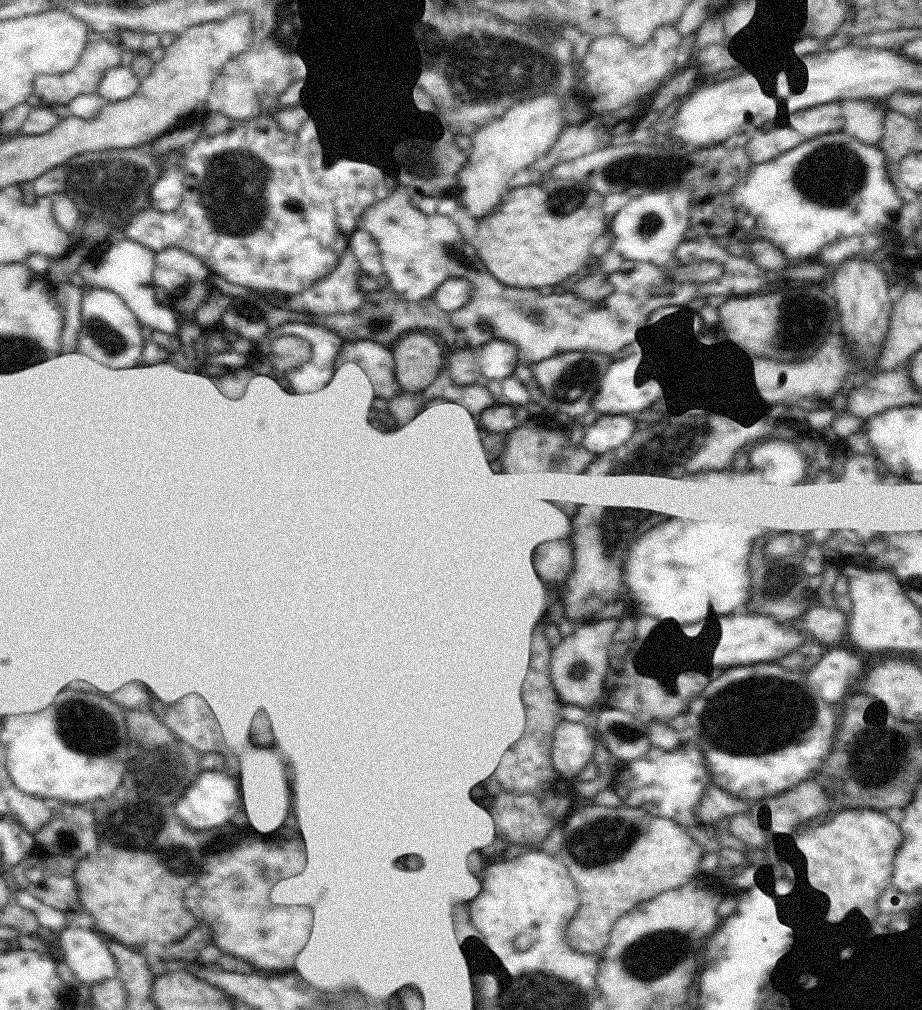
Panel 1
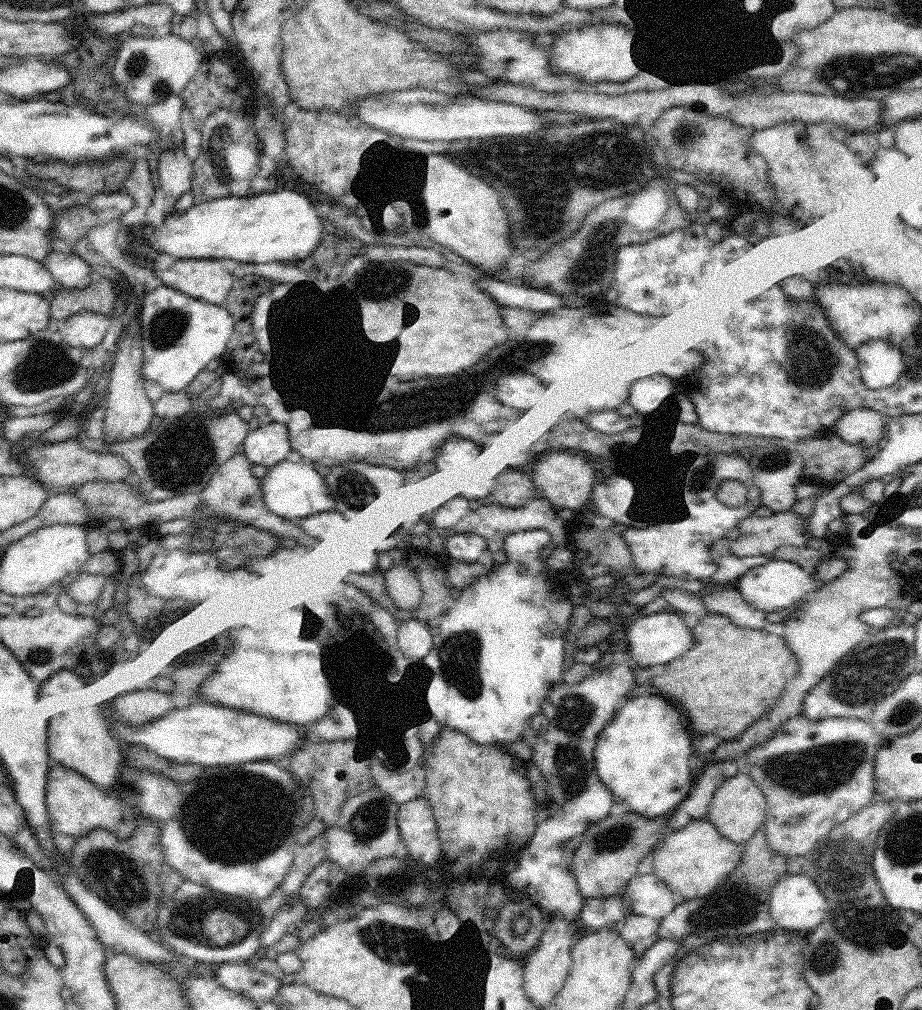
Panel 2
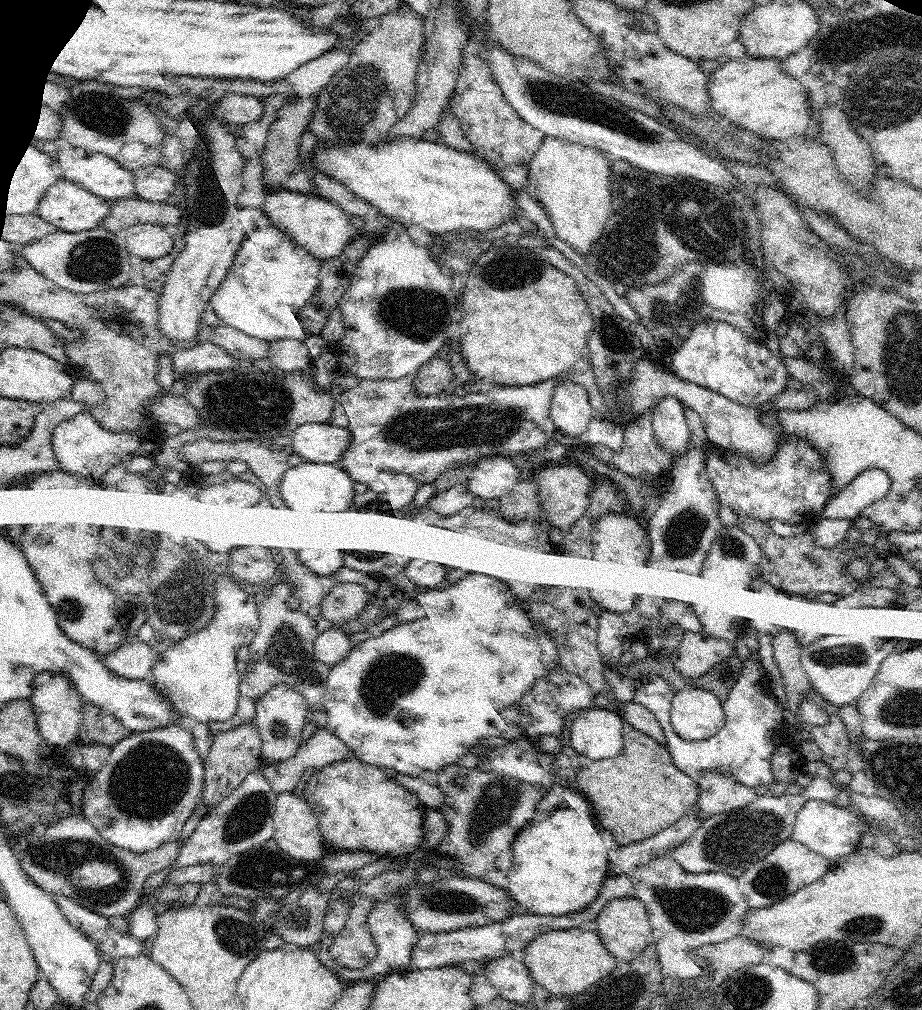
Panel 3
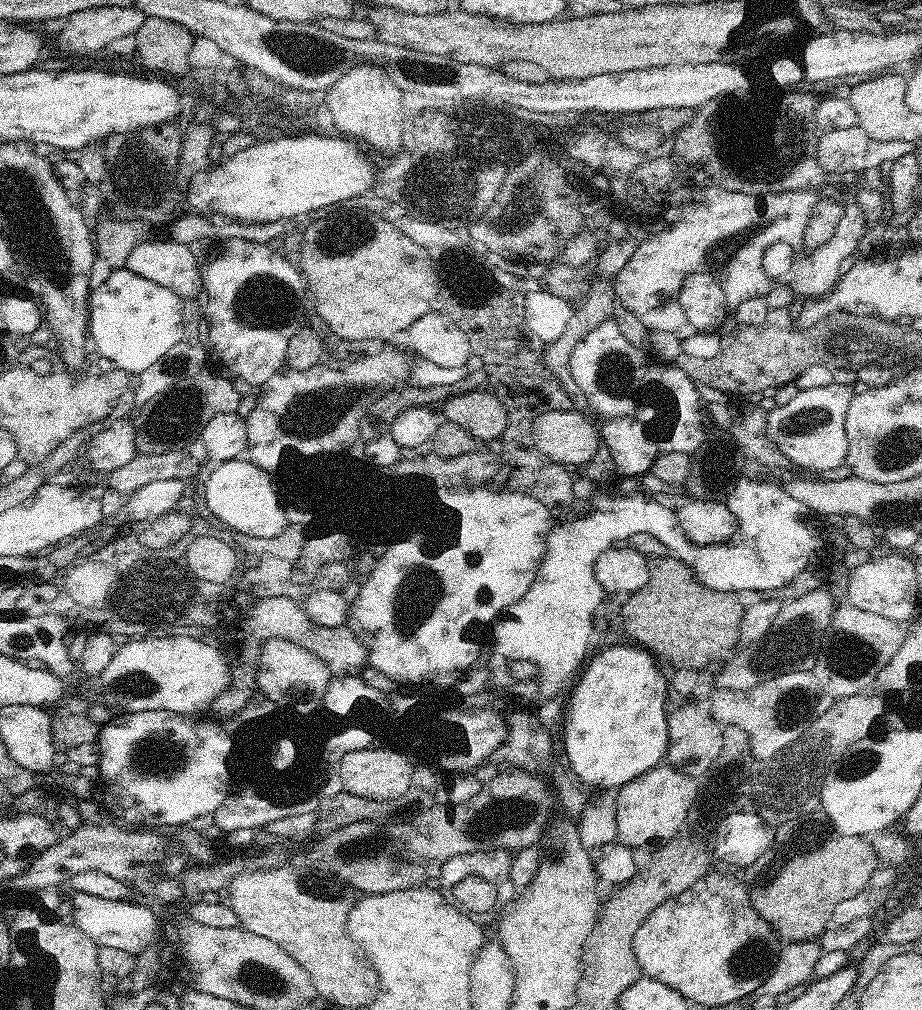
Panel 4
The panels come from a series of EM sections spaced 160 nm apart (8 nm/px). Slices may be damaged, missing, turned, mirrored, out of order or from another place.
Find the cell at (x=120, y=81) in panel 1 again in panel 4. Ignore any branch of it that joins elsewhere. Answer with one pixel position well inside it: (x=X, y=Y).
(x=831, y=116)

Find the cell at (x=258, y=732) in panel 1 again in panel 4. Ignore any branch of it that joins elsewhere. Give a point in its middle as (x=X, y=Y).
(x=694, y=743)

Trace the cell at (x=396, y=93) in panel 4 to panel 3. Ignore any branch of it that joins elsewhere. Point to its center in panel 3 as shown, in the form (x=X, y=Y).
(x=569, y=179)

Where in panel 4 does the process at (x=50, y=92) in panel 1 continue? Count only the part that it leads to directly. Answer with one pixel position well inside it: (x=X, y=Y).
(x=880, y=105)

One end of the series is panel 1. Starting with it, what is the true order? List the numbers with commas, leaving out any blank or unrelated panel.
1, 2, 3, 4

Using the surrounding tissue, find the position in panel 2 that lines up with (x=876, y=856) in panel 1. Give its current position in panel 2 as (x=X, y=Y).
(x=136, y=981)

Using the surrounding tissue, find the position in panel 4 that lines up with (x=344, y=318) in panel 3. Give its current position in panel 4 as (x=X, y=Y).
(x=217, y=330)

